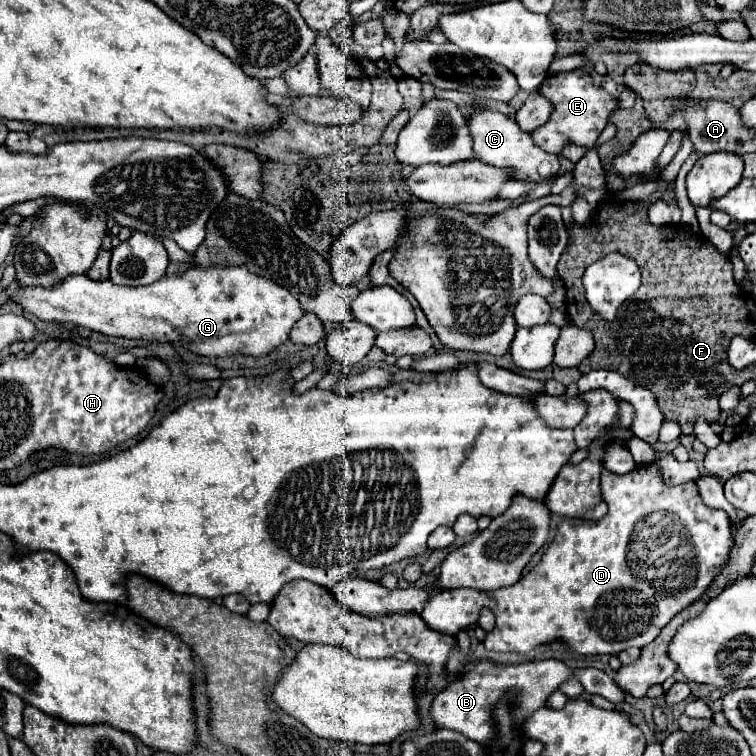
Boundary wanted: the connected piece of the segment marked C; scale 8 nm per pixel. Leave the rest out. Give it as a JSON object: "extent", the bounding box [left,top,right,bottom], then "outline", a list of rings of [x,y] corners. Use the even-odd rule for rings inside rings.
{"extent":[468,111,560,183],"outline":[[[476,111],[474,115],[468,117],[468,125],[474,137],[474,155],[478,161],[484,161],[494,167],[502,169],[512,169],[510,177],[514,181],[530,181],[530,183],[540,183],[540,181],[550,181],[556,177],[560,169],[560,159],[558,155],[542,151],[528,133],[520,131],[518,123],[514,117],[506,117],[498,111]]]}

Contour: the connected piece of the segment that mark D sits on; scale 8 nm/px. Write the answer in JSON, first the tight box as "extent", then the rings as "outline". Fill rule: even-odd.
{"extent":[422,465,734,655],"outline":[[[654,465],[636,467],[626,475],[604,469],[600,475],[600,489],[608,513],[600,521],[564,519],[558,523],[556,537],[540,563],[518,583],[488,593],[478,589],[435,592],[432,585],[427,585],[432,594],[422,611],[422,619],[434,631],[455,636],[468,626],[476,625],[480,611],[486,607],[496,615],[496,627],[486,635],[486,649],[490,651],[526,653],[536,645],[556,639],[564,641],[580,655],[616,655],[628,647],[642,649],[652,643],[676,613],[702,599],[726,567],[734,545],[730,519],[724,511],[712,509],[702,501],[696,481],[666,487]]]}

